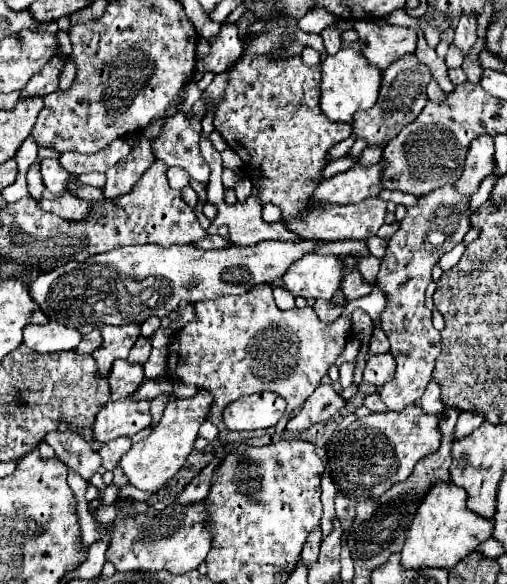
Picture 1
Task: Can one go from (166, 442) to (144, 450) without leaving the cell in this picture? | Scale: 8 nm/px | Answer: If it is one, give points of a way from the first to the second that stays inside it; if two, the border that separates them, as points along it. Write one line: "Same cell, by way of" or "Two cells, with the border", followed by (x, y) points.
Same cell, by way of (155, 444)

